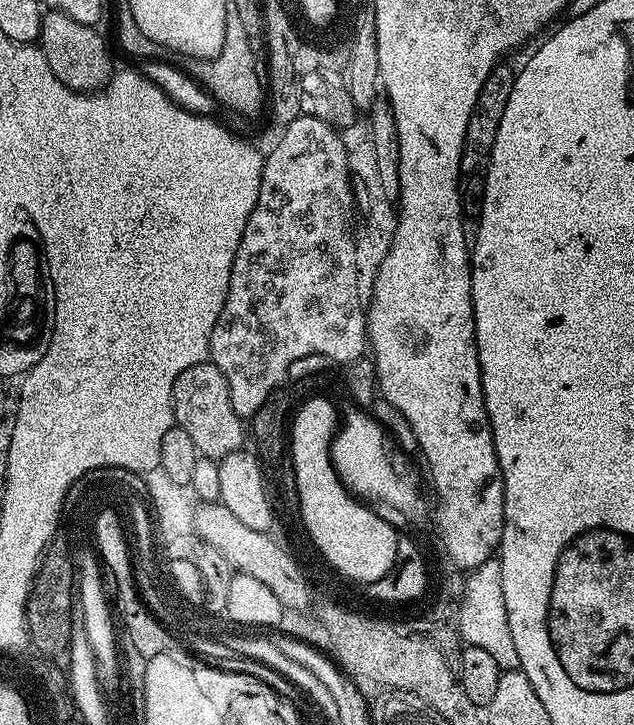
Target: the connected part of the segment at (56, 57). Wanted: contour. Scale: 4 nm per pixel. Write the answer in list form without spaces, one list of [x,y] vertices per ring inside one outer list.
[[[48,10],[41,15],[39,47],[46,54],[46,62],[50,62],[50,70],[54,70],[57,78],[75,92],[95,94],[112,79],[112,56],[108,53],[107,42],[100,37],[100,30],[91,24],[74,22],[70,14]]]

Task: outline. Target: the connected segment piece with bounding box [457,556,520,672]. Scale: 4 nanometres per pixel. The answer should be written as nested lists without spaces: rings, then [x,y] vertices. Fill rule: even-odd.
[[[492,557],[473,569],[465,579],[458,610],[458,633],[467,645],[487,650],[498,663],[500,670],[517,670],[520,667],[518,650],[510,636],[509,618],[506,615],[505,595],[502,592],[502,566],[499,557]]]

